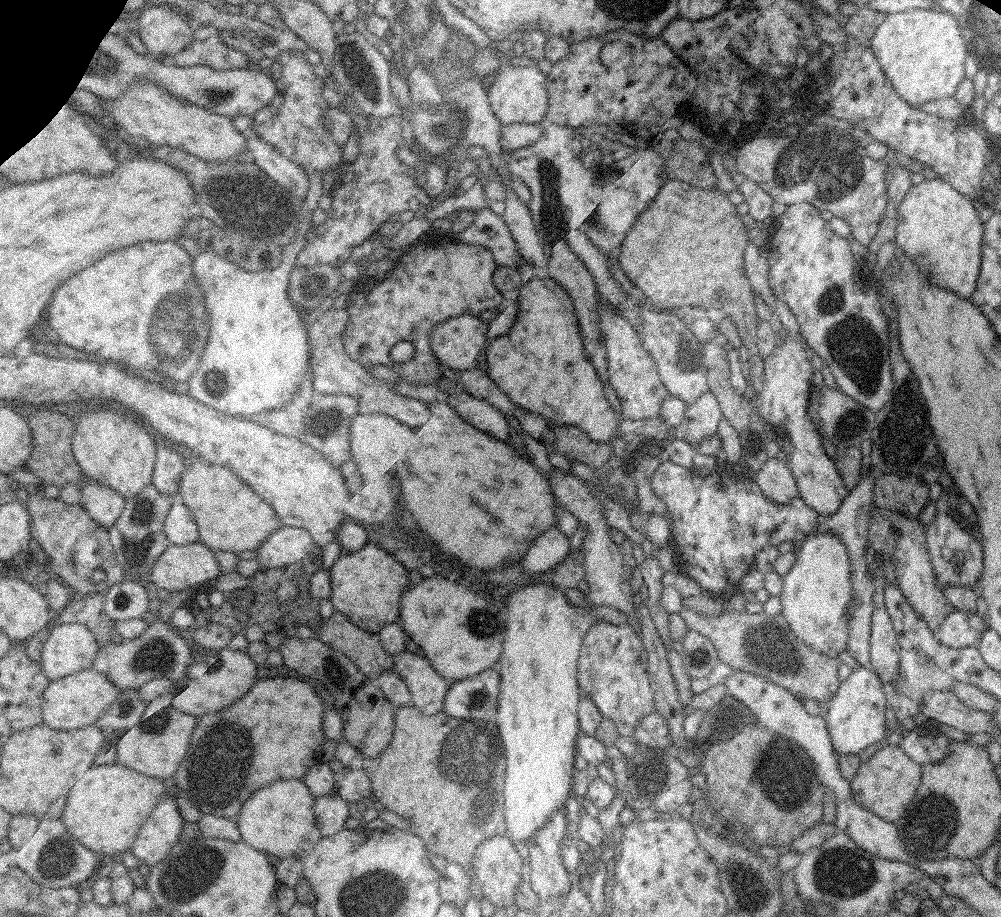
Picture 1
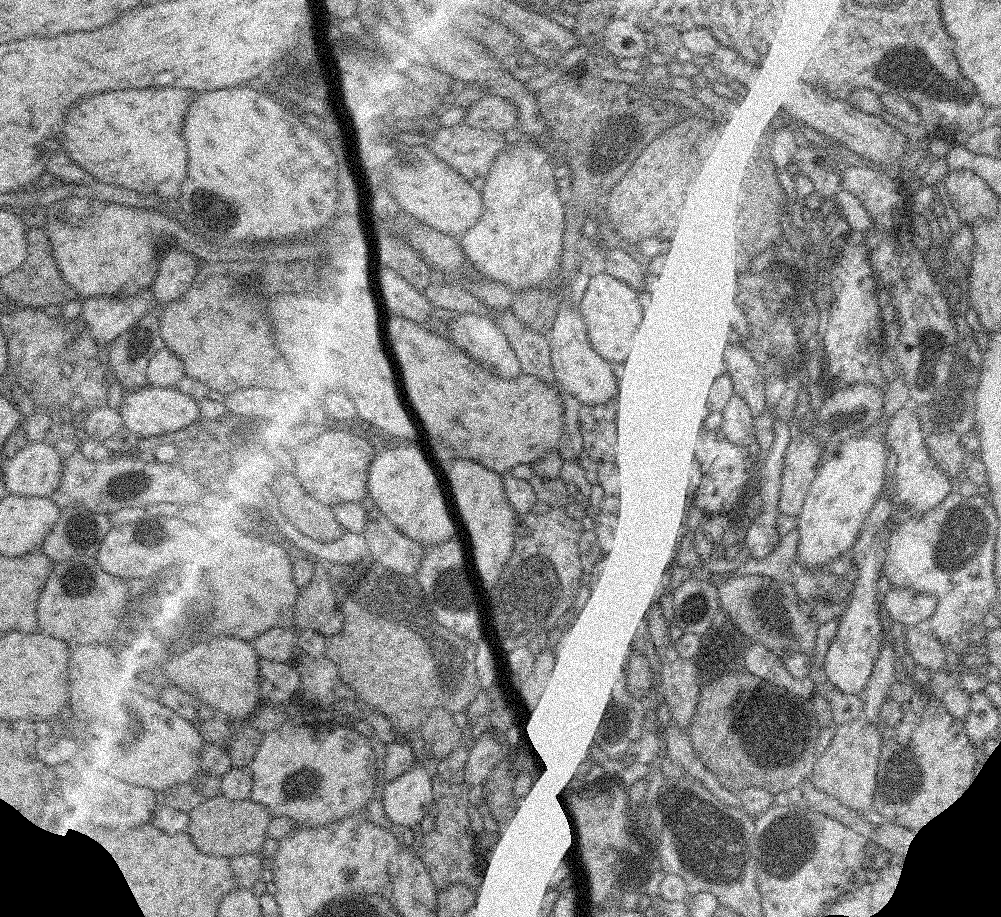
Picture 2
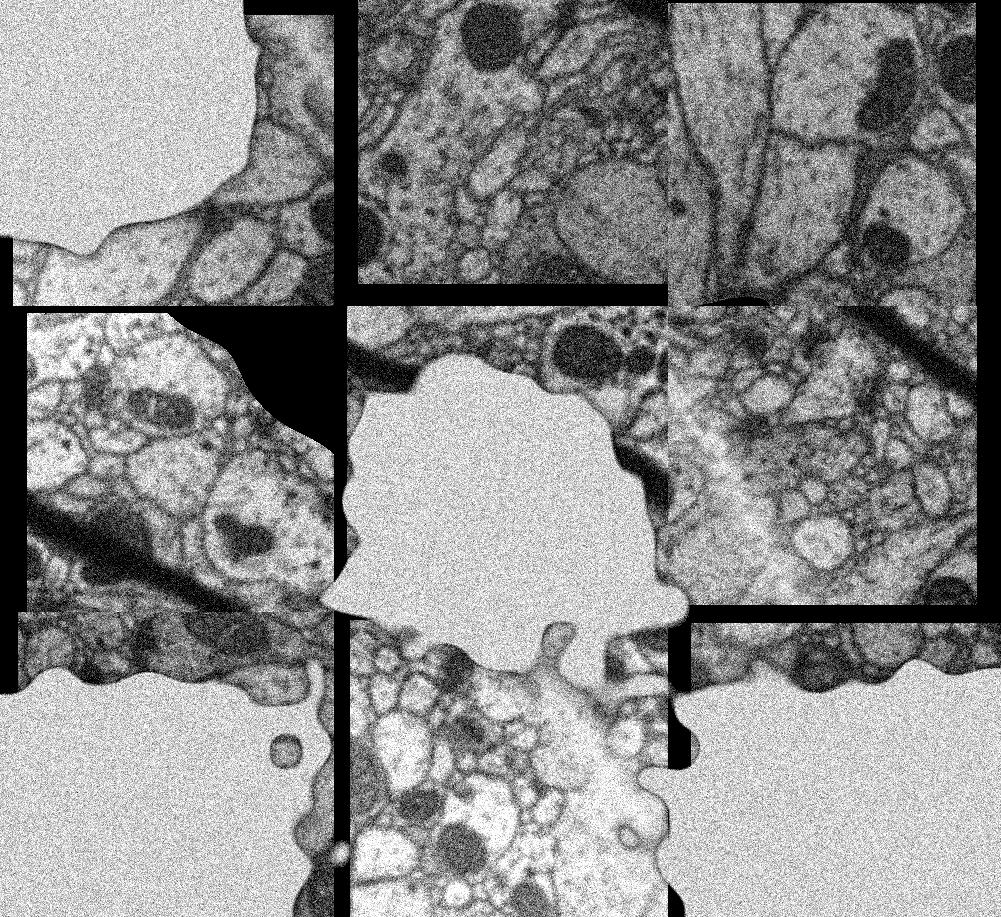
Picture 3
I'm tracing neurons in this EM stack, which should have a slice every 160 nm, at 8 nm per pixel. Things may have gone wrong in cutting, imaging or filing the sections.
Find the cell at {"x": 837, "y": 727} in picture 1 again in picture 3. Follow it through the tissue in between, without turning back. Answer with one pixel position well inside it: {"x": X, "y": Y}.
{"x": 33, "y": 456}

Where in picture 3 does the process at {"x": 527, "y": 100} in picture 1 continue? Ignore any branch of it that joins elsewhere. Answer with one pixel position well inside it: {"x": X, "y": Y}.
{"x": 50, "y": 652}

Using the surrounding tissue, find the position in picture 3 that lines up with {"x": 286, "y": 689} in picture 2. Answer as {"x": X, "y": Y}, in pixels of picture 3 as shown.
{"x": 433, "y": 685}

